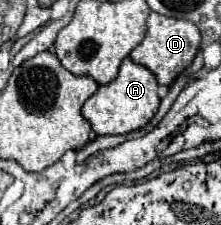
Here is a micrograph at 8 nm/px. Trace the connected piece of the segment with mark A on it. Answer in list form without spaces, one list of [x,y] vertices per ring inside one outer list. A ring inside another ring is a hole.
[[[126,58],[120,66],[116,80],[100,86],[98,92],[84,102],[82,116],[90,122],[92,130],[98,136],[128,134],[128,132],[144,128],[154,118],[158,104],[160,104],[160,98],[158,98],[158,84],[154,74],[146,70],[144,66],[134,64],[130,58]]]

